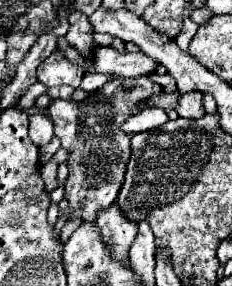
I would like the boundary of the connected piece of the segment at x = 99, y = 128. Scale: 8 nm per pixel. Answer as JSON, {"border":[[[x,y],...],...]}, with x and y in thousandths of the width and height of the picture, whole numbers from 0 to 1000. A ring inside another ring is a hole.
{"border":[[[638,269],[483,283],[457,304],[448,339],[397,339],[353,360],[233,346],[207,374],[233,423],[233,472],[267,493],[267,514],[302,528],[293,591],[302,619],[284,626],[284,696],[319,731],[319,752],[353,752],[362,773],[414,766],[414,738],[474,724],[509,689],[517,640],[534,633],[534,584],[560,542],[560,472],[517,458],[517,437],[560,409],[560,388],[603,360],[638,353],[655,332],[698,325],[698,304],[655,290]],[[517,290],[569,304],[569,318],[509,311]]]}

